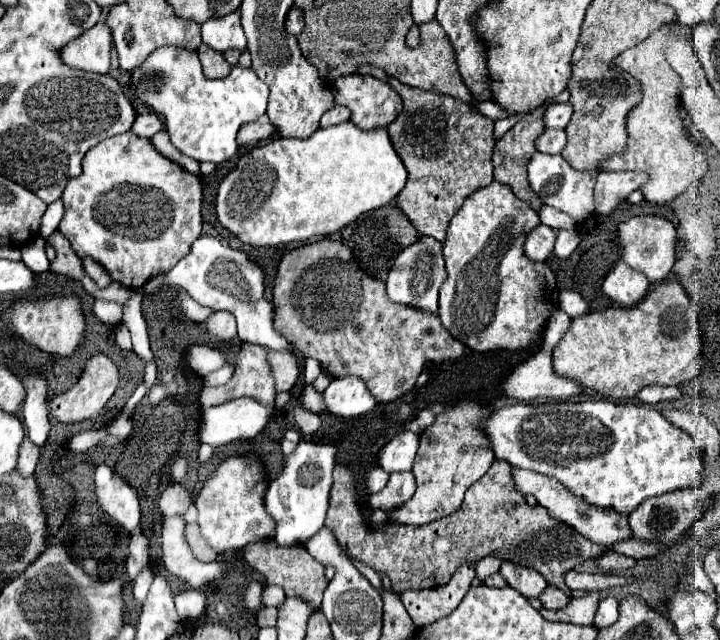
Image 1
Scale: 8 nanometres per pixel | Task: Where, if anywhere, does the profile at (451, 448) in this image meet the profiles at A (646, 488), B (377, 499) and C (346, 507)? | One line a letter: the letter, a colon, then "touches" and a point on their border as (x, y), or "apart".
A: touches (484, 435)
B: touches (412, 495)
C: touches (450, 513)

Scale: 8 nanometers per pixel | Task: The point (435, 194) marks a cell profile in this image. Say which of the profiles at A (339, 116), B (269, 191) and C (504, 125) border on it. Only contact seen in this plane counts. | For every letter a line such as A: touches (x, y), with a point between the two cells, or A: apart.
A: apart
B: touches (401, 161)
C: touches (493, 131)

